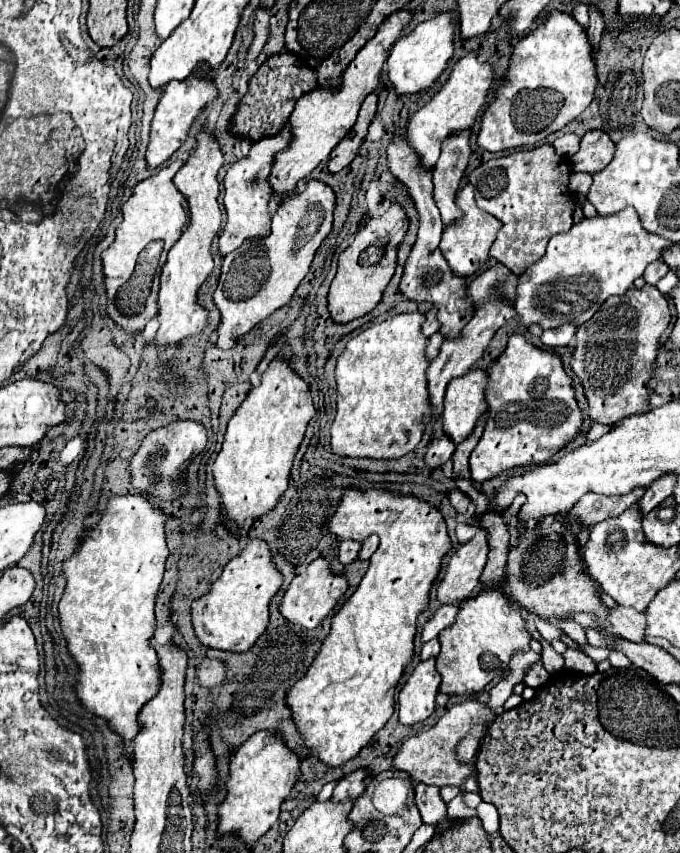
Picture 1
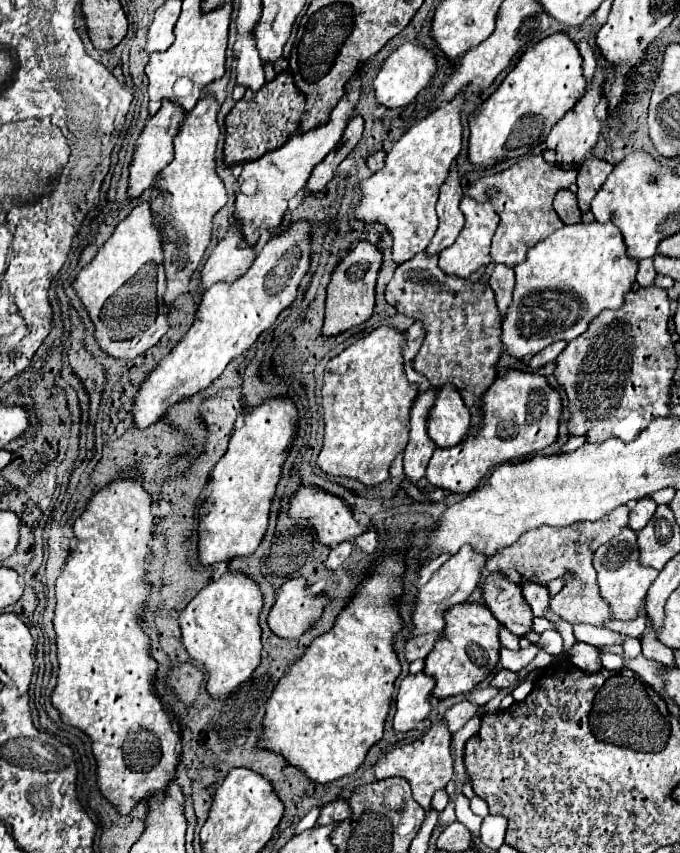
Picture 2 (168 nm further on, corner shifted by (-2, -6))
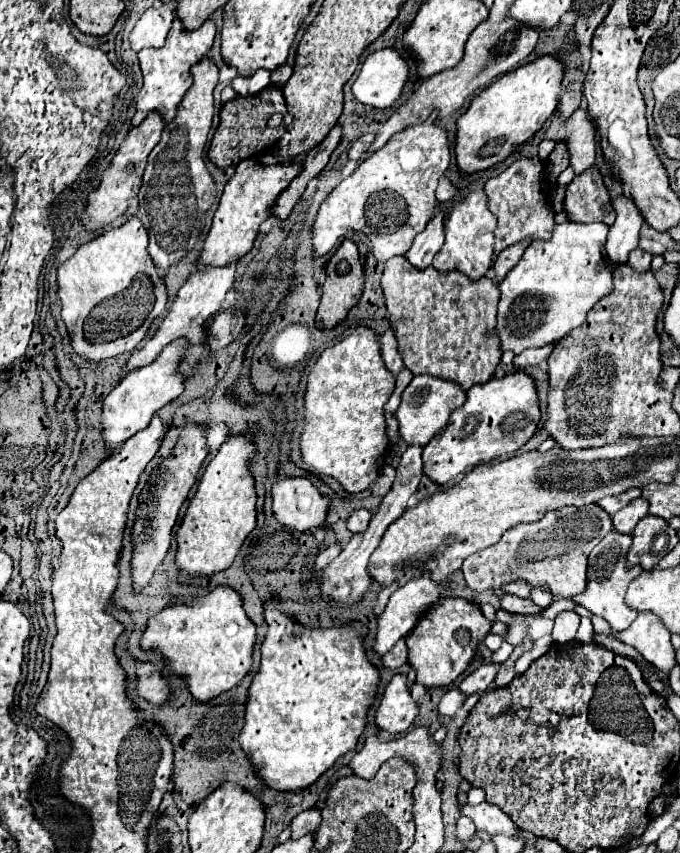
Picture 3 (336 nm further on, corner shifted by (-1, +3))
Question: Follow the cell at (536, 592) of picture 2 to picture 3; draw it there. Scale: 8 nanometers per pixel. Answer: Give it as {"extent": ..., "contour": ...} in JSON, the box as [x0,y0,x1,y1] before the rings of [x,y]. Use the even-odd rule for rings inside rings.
{"extent":[493,581,531,599],"contour":[[[519,581],[519,583],[509,583],[509,585],[503,585],[503,587],[499,587],[499,589],[493,589],[493,593],[501,599],[503,595],[517,595],[517,597],[529,597],[529,593],[531,593],[531,587],[527,587],[527,583],[523,583],[523,581]]]}

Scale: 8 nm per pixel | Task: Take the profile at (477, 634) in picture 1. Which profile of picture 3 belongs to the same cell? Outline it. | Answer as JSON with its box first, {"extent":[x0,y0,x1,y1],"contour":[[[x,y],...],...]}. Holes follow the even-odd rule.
{"extent":[405,597,491,689],"contour":[[[441,597],[405,637],[409,649],[407,663],[417,671],[417,683],[427,689],[453,683],[467,669],[477,651],[477,643],[483,641],[489,631],[491,621],[483,617],[477,605],[459,597]]]}

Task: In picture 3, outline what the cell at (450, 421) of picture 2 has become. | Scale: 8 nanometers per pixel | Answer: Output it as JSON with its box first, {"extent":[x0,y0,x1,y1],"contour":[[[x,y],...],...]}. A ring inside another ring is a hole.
{"extent":[395,375,467,445],"contour":[[[419,375],[413,377],[407,389],[401,395],[401,405],[395,411],[395,417],[399,421],[399,433],[407,445],[427,445],[433,435],[437,435],[445,425],[453,409],[461,407],[465,403],[467,395],[457,383],[445,381],[445,379],[435,379],[429,375]]]}

